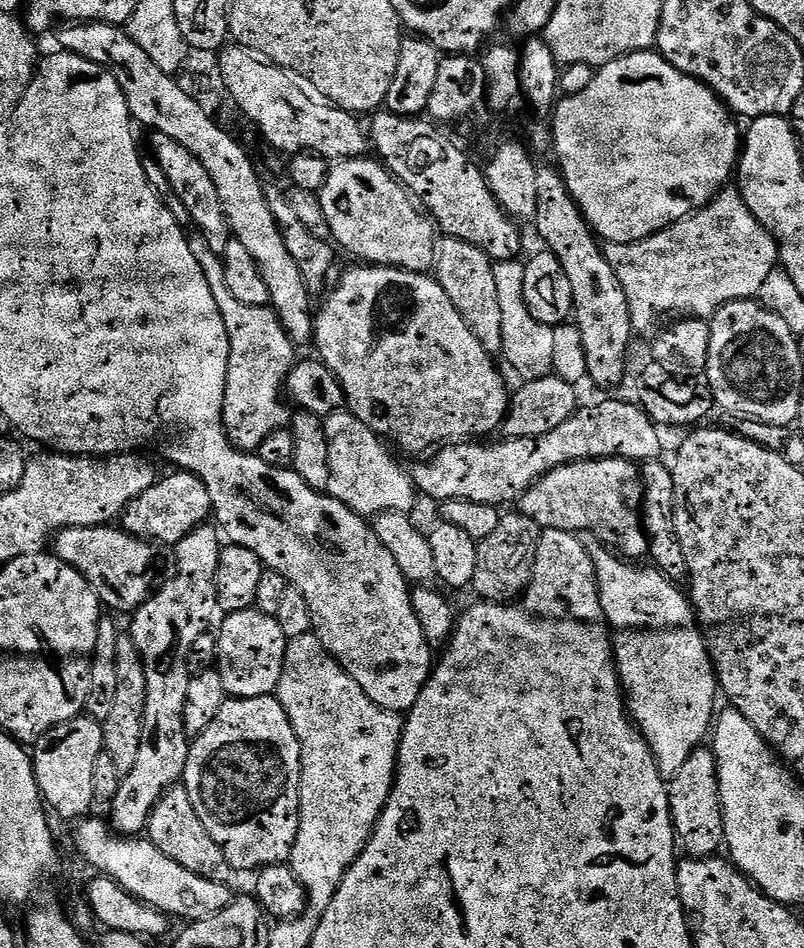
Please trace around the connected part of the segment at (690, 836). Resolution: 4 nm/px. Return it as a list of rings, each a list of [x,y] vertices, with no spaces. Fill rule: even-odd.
[[[711,747],[695,748],[686,758],[686,766],[668,784],[668,801],[672,811],[672,825],[676,827],[679,843],[689,857],[715,856],[725,847],[724,807],[720,801],[720,779],[716,753]]]

